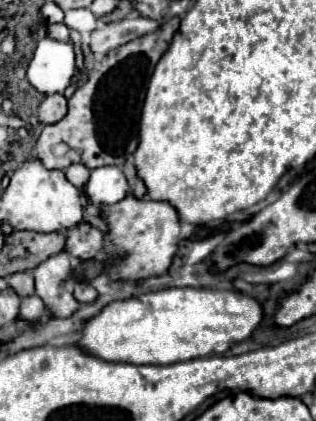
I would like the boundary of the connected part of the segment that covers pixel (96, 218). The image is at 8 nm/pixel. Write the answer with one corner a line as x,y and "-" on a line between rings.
89,205
89,207
85,209
83,221
89,223
89,225
93,225
93,227
97,227
101,233
107,233
107,231
109,231
107,221
105,221
105,217
103,217
103,213
101,213
101,209
99,209
97,205

